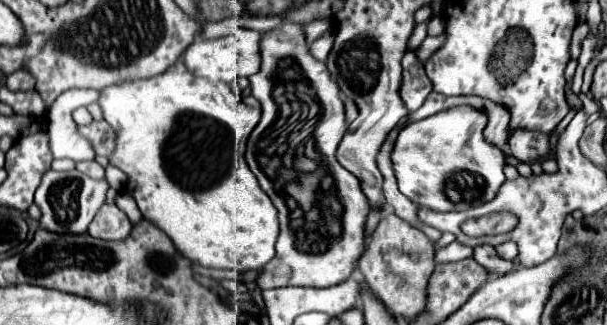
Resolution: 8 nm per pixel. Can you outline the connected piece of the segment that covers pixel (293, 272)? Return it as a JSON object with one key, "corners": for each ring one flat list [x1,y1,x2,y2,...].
{"corners":[[282,23,280,27,262,33,260,37,262,67,250,75,252,95,262,105,262,119,254,127,246,145,246,161,256,175,260,187,278,209,280,237,276,243,276,257,268,261,256,285,260,289,274,287,332,287,346,281,362,251,364,251,364,223,370,211,368,199,360,189,360,181,336,161,336,149,346,133,344,103,340,91,332,81,326,65,308,53,308,43,302,25]]}

